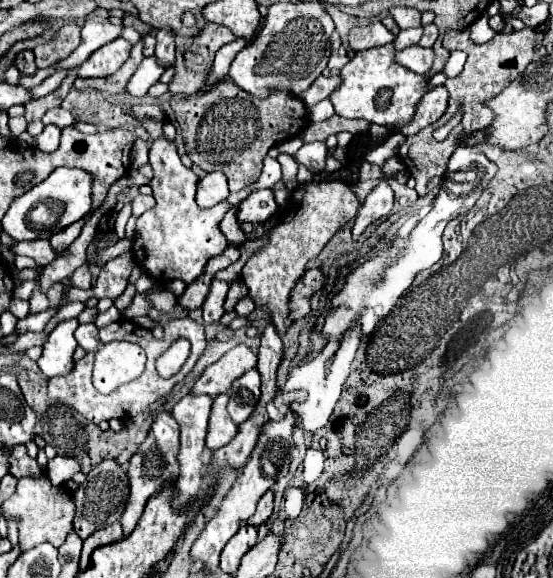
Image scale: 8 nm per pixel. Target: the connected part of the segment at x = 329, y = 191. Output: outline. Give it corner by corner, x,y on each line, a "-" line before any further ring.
311,182
303,184
293,192
293,210
291,214
271,230
267,244
253,252
253,256
243,266
243,282
249,288
249,296
257,307
269,308
271,320
279,332
285,334
289,328
289,296
297,280
305,272
305,264
315,258
331,236
347,224
359,212
359,200
355,192
343,182

